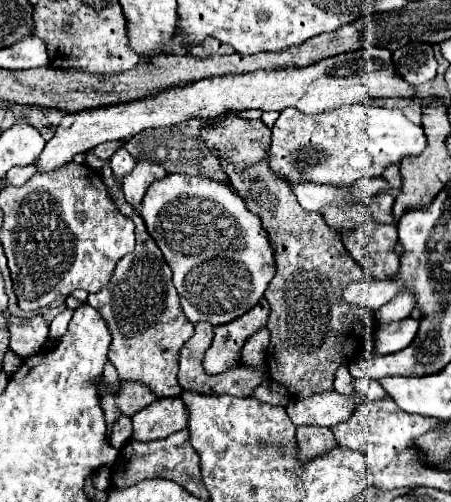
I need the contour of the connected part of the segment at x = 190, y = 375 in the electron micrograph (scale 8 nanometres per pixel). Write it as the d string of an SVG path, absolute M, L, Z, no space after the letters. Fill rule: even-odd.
M196 322L196 324L194 324L194 336L184 344L184 348L180 350L180 356L178 356L178 364L180 364L178 384L182 386L182 390L192 390L192 392L206 394L206 396L222 396L222 394L238 396L238 398L252 396L254 388L268 380L266 364L262 364L260 368L254 368L254 366L248 366L244 360L238 360L228 372L208 374L208 372L204 372L202 360L204 360L206 350L208 350L210 344L212 344L212 338L214 338L214 332L212 332L212 326L210 326L208 322Z

